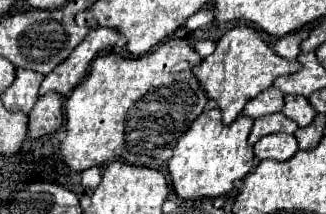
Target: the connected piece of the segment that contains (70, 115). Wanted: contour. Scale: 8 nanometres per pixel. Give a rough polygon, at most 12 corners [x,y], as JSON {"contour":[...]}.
{"contour":[[188,38],[92,62],[66,98],[72,170],[156,168],[208,102]]}

